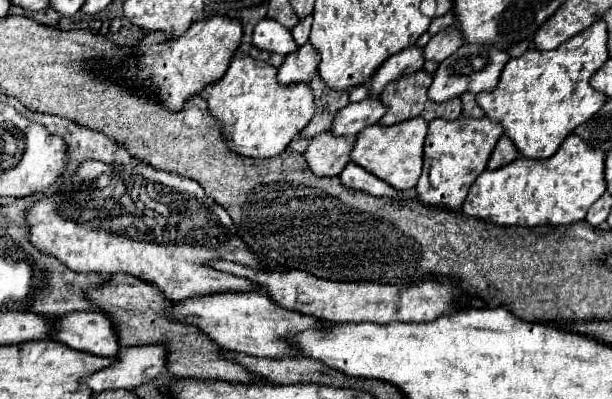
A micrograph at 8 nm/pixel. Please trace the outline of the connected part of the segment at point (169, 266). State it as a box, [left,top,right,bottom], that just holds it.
[25,162,261,302]

